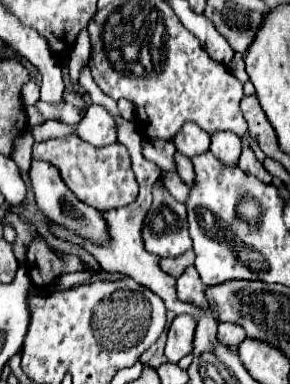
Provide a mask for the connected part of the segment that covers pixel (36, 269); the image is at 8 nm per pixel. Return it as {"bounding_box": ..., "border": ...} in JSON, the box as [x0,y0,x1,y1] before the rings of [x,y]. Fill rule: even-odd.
{"bounding_box":[26,234,84,288],"border":[[[36,234],[32,244],[28,246],[26,258],[34,258],[28,266],[28,274],[34,282],[34,286],[38,286],[38,288],[42,288],[42,282],[54,282],[54,278],[62,276],[64,272],[84,270],[78,256],[74,256],[74,254],[58,256],[56,250],[50,248],[40,234]]]}

